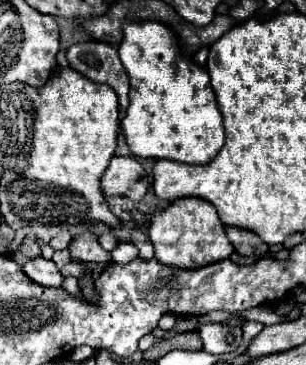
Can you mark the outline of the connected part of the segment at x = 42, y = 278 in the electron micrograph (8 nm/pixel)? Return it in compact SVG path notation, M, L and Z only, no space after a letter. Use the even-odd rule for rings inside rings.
M43 257L33 259L23 265L23 273L37 285L43 287L61 287L63 285L63 275L55 267L53 261L47 261Z

